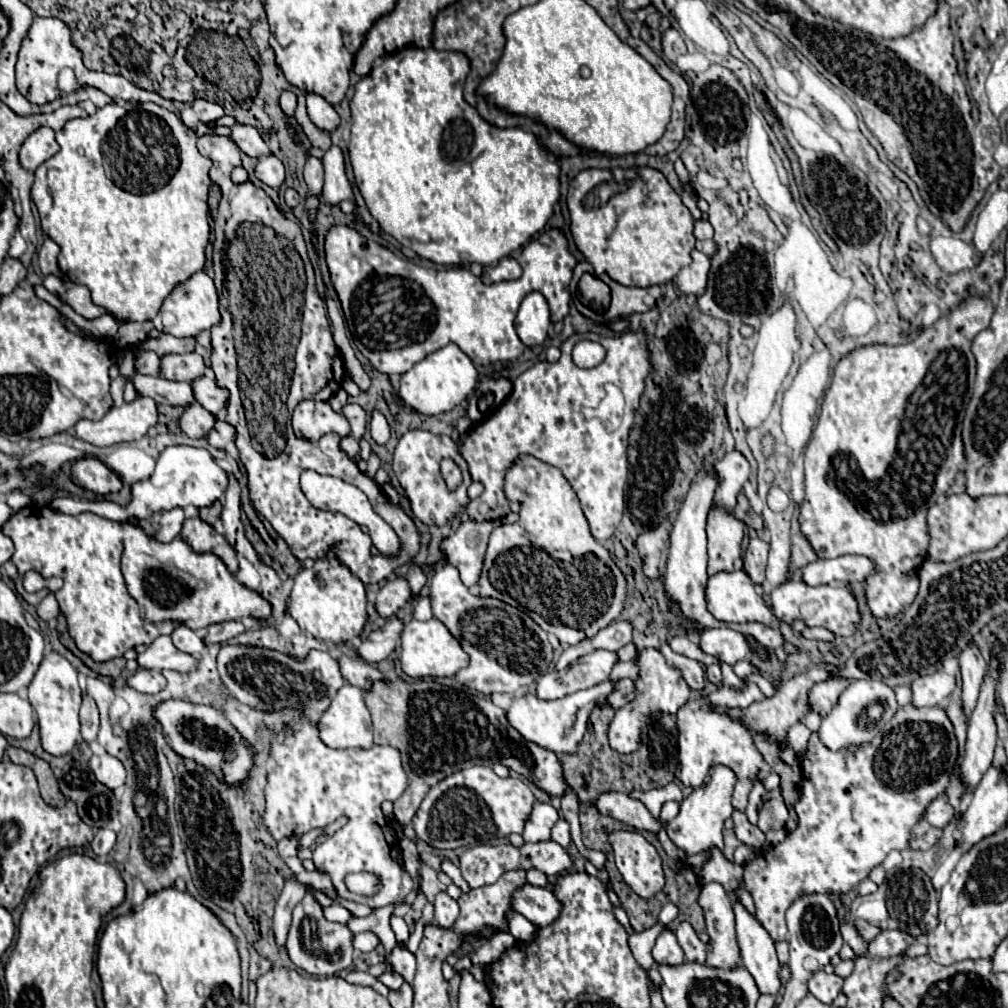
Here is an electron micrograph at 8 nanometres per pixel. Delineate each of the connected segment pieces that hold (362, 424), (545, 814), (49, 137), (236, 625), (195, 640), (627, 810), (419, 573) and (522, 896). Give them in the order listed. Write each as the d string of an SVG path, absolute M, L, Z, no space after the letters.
M346 403L342 407L342 415L348 419L350 427L352 427L352 437L354 439L360 439L364 435L364 429L366 429L366 423L368 423L368 415L366 411L356 405L356 403Z
M536 801L526 827L524 827L524 841L526 843L538 843L538 841L550 841L550 831L554 823L558 821L558 811L550 803Z
M40 127L30 133L20 149L20 163L28 171L36 171L46 159L58 153L58 143L50 127Z
M224 621L224 623L214 623L208 627L208 635L206 635L206 645L212 643L226 643L232 637L244 633L246 627L240 621Z
M182 623L172 631L170 637L172 637L174 645L176 645L180 651L190 653L190 655L194 655L194 657L198 657L200 651L204 649L204 641L198 637L198 633L192 631L192 629L188 629L188 627L182 625Z
M602 793L598 797L598 811L602 815L610 815L612 819L618 819L638 831L652 831L658 833L664 823L656 817L652 817L652 813L644 807L644 803L640 803L638 799L628 797L626 793Z
M412 563L412 565L410 565L410 569L408 569L408 575L406 575L406 581L410 583L412 591L414 591L414 593L418 593L418 591L424 587L424 583L426 583L426 575L424 575L422 567L420 567L420 565L416 565L416 563Z
M528 881L512 893L512 907L540 927L552 923L560 911L558 899L554 899L552 891L530 885Z

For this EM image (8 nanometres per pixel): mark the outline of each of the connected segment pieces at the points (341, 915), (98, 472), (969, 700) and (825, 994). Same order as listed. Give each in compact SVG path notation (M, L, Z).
M332 905L332 907L326 907L326 917L334 919L338 923L348 923L354 915L346 907L342 907L342 905Z
M84 457L76 461L72 467L72 477L78 485L98 494L118 492L122 487L120 477L94 457Z
M972 643L958 655L958 661L960 661L960 669L962 669L962 701L964 701L966 713L970 715L970 711L974 709L974 703L978 699L982 675L986 673L986 661L980 655L978 647L974 647Z
M818 971L812 975L810 983L808 983L808 991L812 995L816 995L822 1003L832 1003L836 999L836 995L842 991L844 979L838 977L836 973L828 975L824 971Z

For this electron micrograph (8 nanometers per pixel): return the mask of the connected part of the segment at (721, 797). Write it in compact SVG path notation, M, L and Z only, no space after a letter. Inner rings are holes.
M714 765L710 767L704 783L700 787L696 787L680 805L680 813L676 819L672 819L670 823L666 823L666 833L668 837L686 853L686 855L694 855L704 851L706 847L710 847L710 841L718 841L718 847L722 847L722 829L724 829L724 821L732 815L734 807L732 807L732 791L736 785L736 775L730 767L726 765Z

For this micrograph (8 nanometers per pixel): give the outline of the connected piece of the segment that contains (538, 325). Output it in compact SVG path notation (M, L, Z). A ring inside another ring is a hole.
M534 291L524 297L516 313L514 327L516 327L520 341L526 347L544 343L548 335L548 327L550 327L550 311L548 311L548 303L542 293Z

